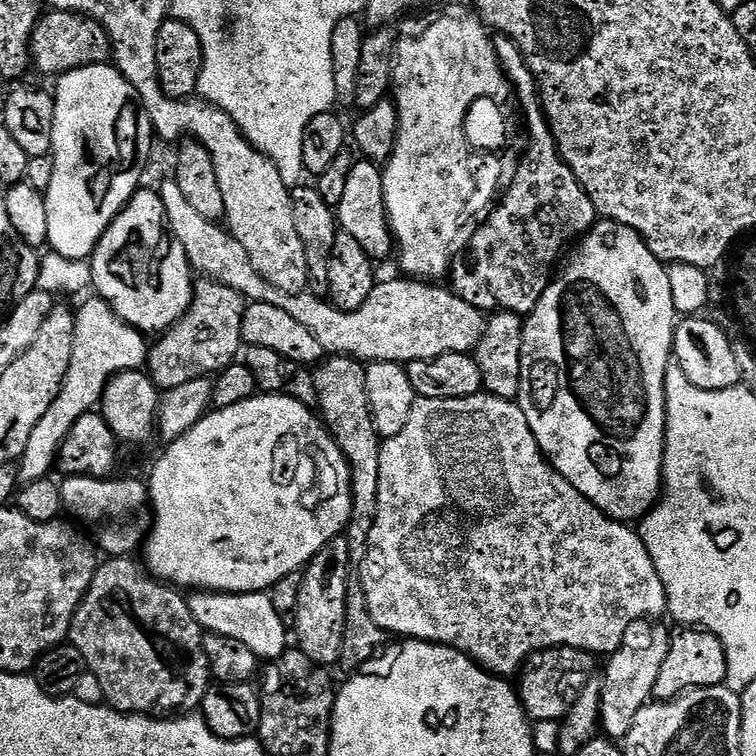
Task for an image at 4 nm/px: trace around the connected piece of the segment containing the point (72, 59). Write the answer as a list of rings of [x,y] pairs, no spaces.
[[[45,11],[32,35],[32,64],[44,76],[59,78],[66,72],[79,72],[91,64],[106,64],[112,60],[112,40],[108,29],[103,28],[91,16],[82,16],[79,12]]]

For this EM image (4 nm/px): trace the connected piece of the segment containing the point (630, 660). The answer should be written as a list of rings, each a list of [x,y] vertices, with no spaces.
[[[639,620],[630,626],[630,630],[626,630],[619,650],[607,657],[608,665],[604,668],[600,685],[600,728],[607,739],[627,741],[630,726],[634,726],[634,718],[638,718],[638,710],[653,699],[654,682],[658,682],[666,654],[670,654],[671,641],[670,632],[660,622]]]

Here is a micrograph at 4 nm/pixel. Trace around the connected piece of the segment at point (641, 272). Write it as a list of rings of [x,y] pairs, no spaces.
[[[601,219],[598,223],[588,231],[584,237],[575,245],[576,253],[572,256],[572,261],[559,269],[558,275],[549,283],[548,288],[542,294],[542,298],[538,302],[538,306],[534,306],[534,310],[528,313],[524,320],[524,341],[522,342],[522,378],[520,379],[520,394],[518,403],[522,414],[526,414],[526,422],[530,422],[530,430],[534,430],[534,438],[538,442],[538,446],[544,452],[544,457],[548,459],[553,470],[558,474],[562,474],[562,478],[566,478],[566,482],[570,482],[570,486],[574,486],[574,490],[578,490],[578,494],[582,494],[594,506],[598,506],[598,510],[602,510],[612,519],[621,522],[636,522],[648,515],[653,508],[656,507],[662,496],[662,481],[664,479],[664,469],[666,467],[666,457],[664,454],[664,439],[666,438],[666,390],[664,383],[666,382],[666,370],[670,361],[674,356],[674,337],[676,335],[676,325],[678,323],[678,313],[674,306],[674,298],[670,295],[670,278],[668,277],[668,269],[663,260],[659,260],[657,256],[650,250],[650,246],[646,246],[644,239],[634,230],[630,230],[630,226],[622,226],[613,220]]]

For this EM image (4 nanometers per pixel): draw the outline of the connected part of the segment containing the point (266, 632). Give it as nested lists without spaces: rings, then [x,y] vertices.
[[[193,591],[187,597],[190,614],[200,623],[205,633],[213,632],[234,638],[250,646],[254,654],[264,662],[275,662],[289,651],[290,632],[278,618],[274,602],[268,592],[202,592]]]

